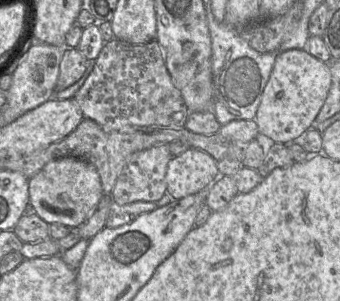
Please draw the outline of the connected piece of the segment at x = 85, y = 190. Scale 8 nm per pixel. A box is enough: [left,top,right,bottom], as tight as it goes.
[29,157,103,229]

